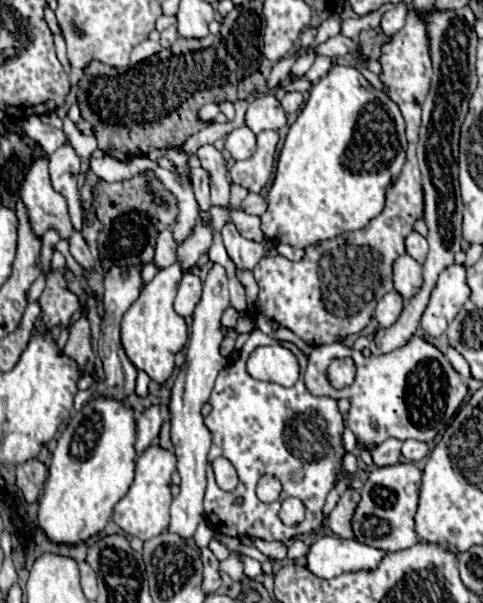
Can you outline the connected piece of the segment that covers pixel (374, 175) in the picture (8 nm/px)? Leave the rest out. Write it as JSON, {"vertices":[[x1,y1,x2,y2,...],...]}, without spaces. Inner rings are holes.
{"vertices":[[332,66,330,72,318,82,312,86,310,90,310,98,306,100,302,112,298,114,296,122,290,126,288,130,288,136,284,140,284,146,280,150,280,158,278,158,278,166,276,166,276,176,274,176,274,182,266,194,266,214,262,214,262,232,274,240,274,242,284,242,284,244,290,244,292,248,306,248,306,246,312,246,312,244,318,244,322,240,328,240,328,238,336,238,340,236,342,232,350,232,350,230,360,230,364,228,372,218,376,218,382,208,384,208,384,200,386,200,386,190,388,186,392,184,392,180,396,180,396,176,400,174,402,170,402,164,404,164,404,158,406,158,406,136,404,136,404,118,400,116,400,110,398,106,388,100,388,96,382,92,382,90,376,90,368,84,368,80,354,68,354,66]]}

